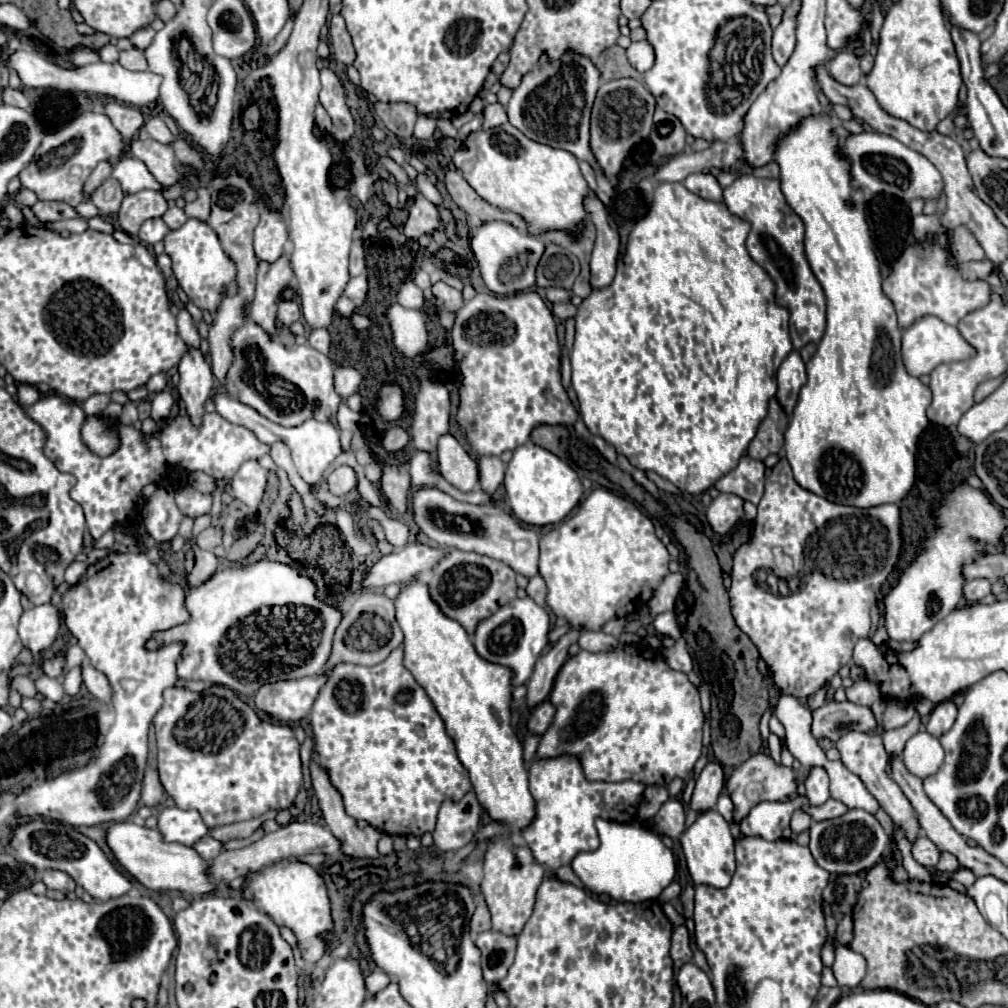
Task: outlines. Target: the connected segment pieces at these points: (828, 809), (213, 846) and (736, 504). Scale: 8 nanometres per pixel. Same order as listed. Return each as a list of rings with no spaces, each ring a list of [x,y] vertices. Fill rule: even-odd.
[[[830,798],[826,804],[822,804],[822,806],[818,806],[818,808],[808,808],[808,814],[810,814],[812,820],[816,820],[816,822],[820,822],[820,820],[830,820],[830,818],[838,818],[838,816],[842,816],[842,814],[846,814],[846,812],[848,812],[846,804],[842,804],[840,800],[834,800],[834,798]]]
[[[204,836],[202,840],[198,840],[198,842],[194,844],[194,848],[196,848],[196,852],[198,852],[204,860],[212,860],[212,858],[218,856],[220,852],[224,852],[224,844],[218,842],[218,840],[212,838],[212,836]]]
[[[720,494],[712,500],[706,518],[714,532],[728,534],[742,518],[742,500],[734,494]]]

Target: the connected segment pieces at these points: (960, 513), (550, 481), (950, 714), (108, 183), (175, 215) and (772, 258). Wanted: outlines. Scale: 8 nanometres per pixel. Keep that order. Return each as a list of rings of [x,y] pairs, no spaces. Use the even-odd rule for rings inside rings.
[[[962,484],[954,492],[950,492],[936,508],[936,530],[930,538],[926,538],[924,552],[904,570],[898,584],[884,598],[884,626],[886,626],[890,640],[916,642],[924,632],[932,630],[934,624],[944,620],[956,608],[958,600],[962,598],[962,586],[964,586],[962,566],[966,562],[972,562],[984,550],[978,544],[978,540],[996,546],[1004,534],[1004,528],[1006,524],[1004,524],[1002,512],[990,502],[990,498],[982,490],[974,490],[968,484]]]
[[[526,442],[512,452],[512,460],[506,466],[504,490],[514,516],[534,526],[558,524],[582,498],[578,474],[564,460],[532,442]]]
[[[944,700],[942,704],[936,704],[936,708],[932,710],[930,718],[928,718],[928,732],[936,738],[940,738],[944,732],[948,732],[956,720],[956,704],[952,700]]]
[[[106,178],[92,194],[90,200],[96,204],[96,208],[100,210],[102,216],[112,216],[120,210],[124,192],[120,188],[120,182],[114,178]]]
[[[172,206],[170,210],[166,210],[166,214],[162,216],[162,220],[166,222],[166,226],[168,226],[170,230],[176,230],[176,228],[180,228],[188,218],[186,218],[184,210],[180,210],[180,208]]]
[[[742,174],[728,188],[724,188],[723,201],[730,214],[750,222],[746,248],[772,278],[776,286],[776,304],[790,312],[790,338],[794,350],[804,348],[808,342],[818,344],[826,328],[826,298],[804,254],[804,222],[786,204],[786,198],[780,190],[780,180]]]

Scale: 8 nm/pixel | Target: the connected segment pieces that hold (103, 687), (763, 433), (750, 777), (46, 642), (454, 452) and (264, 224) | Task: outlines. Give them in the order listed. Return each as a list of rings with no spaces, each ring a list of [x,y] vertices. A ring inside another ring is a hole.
[[[84,664],[82,666],[82,680],[86,684],[86,688],[90,690],[90,694],[94,698],[98,698],[100,702],[110,702],[112,700],[112,688],[110,682],[106,680],[106,676],[102,672],[98,672],[94,666]]]
[[[776,398],[770,400],[766,418],[762,420],[754,440],[748,446],[748,456],[754,460],[764,460],[770,454],[778,454],[784,446],[784,432],[788,428],[788,416]]]
[[[758,752],[754,756],[750,756],[744,764],[740,764],[726,780],[726,790],[728,790],[728,796],[732,798],[732,804],[734,804],[734,814],[732,814],[732,820],[736,824],[740,824],[748,812],[764,802],[764,800],[780,800],[780,802],[786,802],[786,800],[792,800],[798,796],[798,780],[806,778],[808,776],[808,770],[794,770],[792,766],[784,766],[780,762],[776,762],[770,754],[766,752]]]
[[[42,604],[26,610],[20,618],[20,640],[32,652],[48,650],[60,630],[60,610],[52,604]]]
[[[444,434],[438,442],[440,472],[448,484],[460,492],[470,492],[478,484],[478,464],[470,458],[464,446],[452,436]]]
[[[264,210],[260,214],[260,222],[254,230],[254,252],[258,262],[272,264],[282,256],[282,246],[288,240],[286,234],[286,218],[282,212]]]

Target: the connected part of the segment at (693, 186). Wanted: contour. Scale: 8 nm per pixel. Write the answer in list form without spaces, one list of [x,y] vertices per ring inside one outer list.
[[[702,172],[690,174],[690,176],[684,180],[684,186],[686,186],[690,192],[702,196],[704,200],[722,202],[722,188],[718,186],[718,182],[716,182],[716,178],[714,178],[712,174],[702,174]]]

